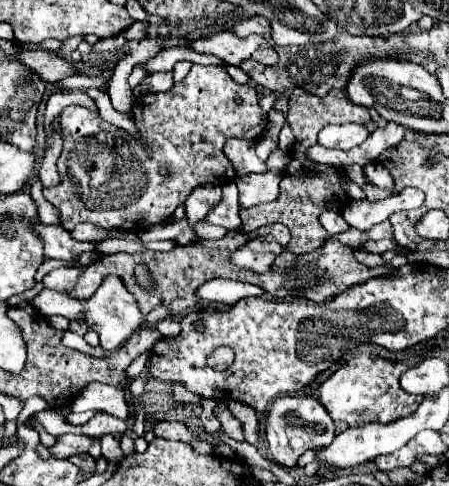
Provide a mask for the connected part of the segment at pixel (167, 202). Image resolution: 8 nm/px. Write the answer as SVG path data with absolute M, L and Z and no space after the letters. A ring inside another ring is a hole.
M192 64L190 74L182 82L174 82L168 92L136 96L132 118L142 140L136 140L128 136L128 132L124 134L120 128L106 124L96 112L90 112L84 106L68 106L60 114L64 138L64 148L58 158L60 184L44 190L44 196L60 210L60 224L66 230L72 230L80 222L92 222L104 230L124 228L138 232L140 228L166 222L196 186L224 186L236 178L236 172L224 154L228 138L260 140L268 124L268 114L264 114L258 106L256 90L250 84L236 84L224 66L200 64ZM116 152L120 152L120 172L116 170Z

